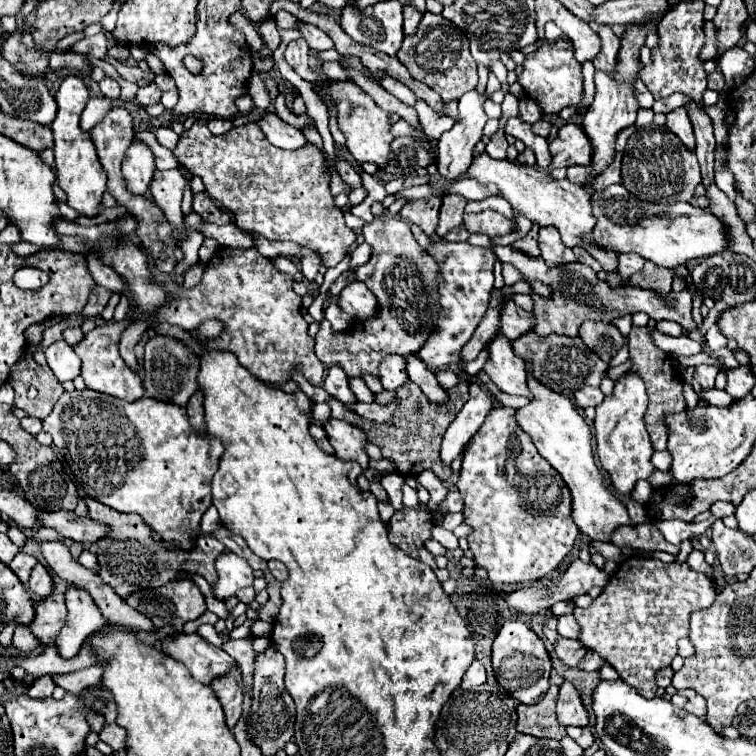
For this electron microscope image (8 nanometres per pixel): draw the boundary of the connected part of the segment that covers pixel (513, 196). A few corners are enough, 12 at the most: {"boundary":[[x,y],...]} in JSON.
{"boundary":[[473,156],[467,178],[495,184],[515,214],[555,226],[617,270],[617,254],[581,242],[595,226],[589,188],[535,166]]}

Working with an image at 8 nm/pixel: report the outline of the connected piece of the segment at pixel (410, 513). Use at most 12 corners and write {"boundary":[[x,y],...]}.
{"boundary":[[403,508],[389,520],[389,540],[405,554],[437,568],[423,548],[431,516]]}

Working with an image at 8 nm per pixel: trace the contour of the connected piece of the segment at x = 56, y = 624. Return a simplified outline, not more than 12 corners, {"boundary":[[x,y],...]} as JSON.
{"boundary":[[63,594],[35,602],[29,630],[41,644],[55,644],[67,606]]}

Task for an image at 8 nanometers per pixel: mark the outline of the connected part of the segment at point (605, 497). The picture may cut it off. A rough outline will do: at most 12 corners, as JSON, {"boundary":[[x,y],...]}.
{"boundary":[[529,372],[517,424],[561,474],[591,540],[631,524],[573,402]]}

